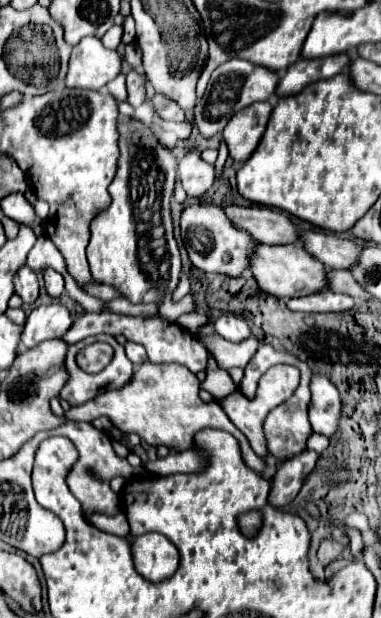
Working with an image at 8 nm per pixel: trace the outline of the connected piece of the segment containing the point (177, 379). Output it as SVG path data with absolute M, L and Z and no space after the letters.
M145 361L143 365L137 367L137 371L133 373L133 379L123 389L103 391L95 399L87 401L85 405L71 407L65 413L65 417L79 419L79 421L109 417L117 429L125 433L139 433L139 437L145 439L149 445L155 445L155 447L167 445L167 447L173 447L175 451L183 451L191 447L193 437L195 433L199 433L199 429L207 429L207 427L223 429L239 439L243 459L253 471L261 471L265 467L265 463L251 449L247 437L243 437L243 433L239 433L239 429L231 425L221 405L215 401L203 403L199 399L199 379L189 369L183 369L183 365L155 365Z

